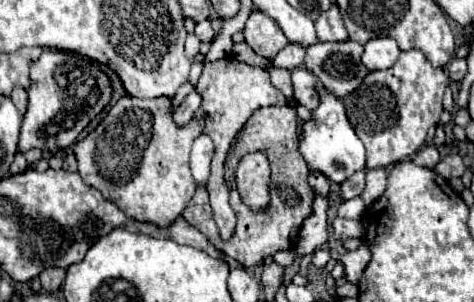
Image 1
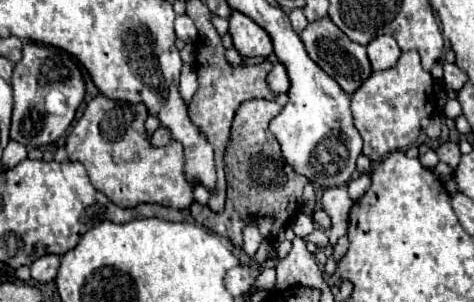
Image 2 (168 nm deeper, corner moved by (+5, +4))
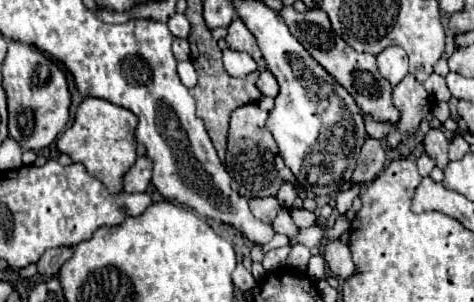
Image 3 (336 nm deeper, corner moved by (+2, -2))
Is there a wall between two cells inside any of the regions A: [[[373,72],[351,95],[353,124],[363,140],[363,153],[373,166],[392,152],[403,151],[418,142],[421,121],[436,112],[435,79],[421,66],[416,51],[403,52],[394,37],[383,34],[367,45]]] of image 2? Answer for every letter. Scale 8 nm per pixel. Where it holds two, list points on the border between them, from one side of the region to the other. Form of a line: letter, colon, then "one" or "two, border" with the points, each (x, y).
A: two, border (401, 51), (393, 65), (386, 69), (373, 71)

